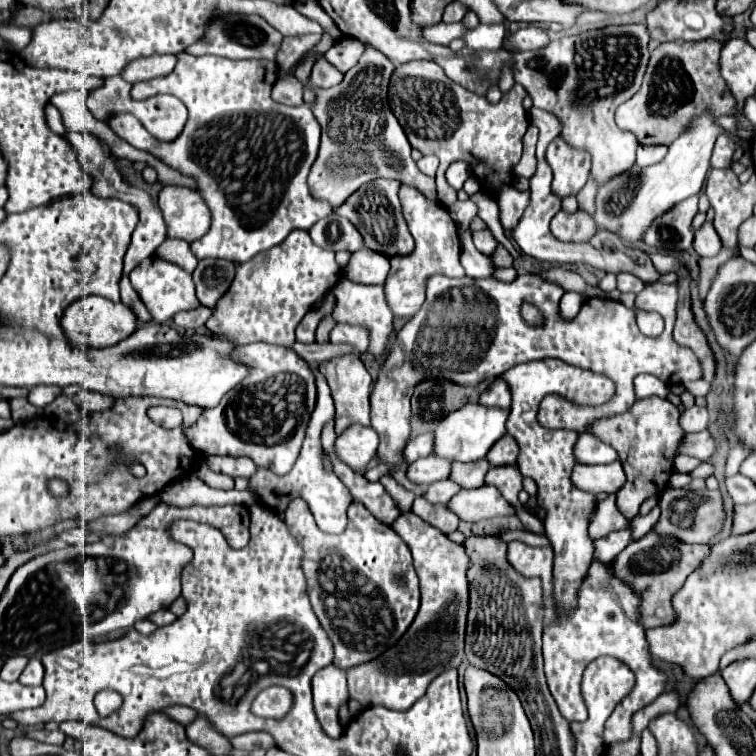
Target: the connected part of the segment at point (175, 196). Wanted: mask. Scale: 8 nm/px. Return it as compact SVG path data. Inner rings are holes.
M165 185L157 203L163 211L169 237L193 243L207 233L211 213L199 191L179 185Z

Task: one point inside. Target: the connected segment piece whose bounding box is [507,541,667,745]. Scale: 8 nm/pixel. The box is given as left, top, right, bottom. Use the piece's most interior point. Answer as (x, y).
(606, 621)

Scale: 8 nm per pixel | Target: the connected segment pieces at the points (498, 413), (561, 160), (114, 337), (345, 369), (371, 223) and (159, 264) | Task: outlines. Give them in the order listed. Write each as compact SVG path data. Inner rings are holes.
M467 403L463 409L449 413L435 429L435 449L433 453L445 457L449 461L479 461L487 455L487 451L507 433L507 417L509 409L485 407L481 403Z
M555 137L549 143L547 161L553 169L553 193L559 199L577 195L589 179L589 155L569 147L561 137Z
M89 295L67 307L67 311L63 313L63 329L65 329L67 339L71 343L75 343L79 349L111 347L111 345L127 339L131 333L135 333L137 317L135 317L133 309L129 309L123 303L113 303L109 299Z
M347 353L347 355L339 355L327 361L321 361L319 371L325 375L329 387L331 387L331 395L335 401L335 433L341 435L349 425L353 423L361 423L361 425L369 425L369 397L371 397L371 375L367 373L365 365L361 363L359 355L355 353Z
M377 179L373 185L365 185L357 189L343 205L335 209L337 215L349 219L361 233L363 237L363 247L377 251L385 257L395 257L395 255L407 255L415 247L415 241L407 229L407 221L401 211L401 201L399 201L399 181L389 181L389 179Z
M147 257L147 261L141 261L129 275L131 285L135 287L135 291L139 293L141 301L145 303L145 307L149 309L149 313L153 315L153 319L157 323L165 323L169 321L175 313L185 311L185 309L197 309L201 303L195 295L195 285L191 279L191 273L187 273L185 269L181 269L175 263L163 261L161 257Z

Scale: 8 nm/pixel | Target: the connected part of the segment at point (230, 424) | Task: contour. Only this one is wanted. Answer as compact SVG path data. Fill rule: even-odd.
M269 343L235 347L231 359L235 363L243 363L249 369L249 375L233 387L217 407L203 409L199 423L183 429L183 433L201 457L249 457L259 467L285 475L287 471L283 467L291 467L295 463L305 439L307 421L315 409L315 375L309 363L297 353Z

